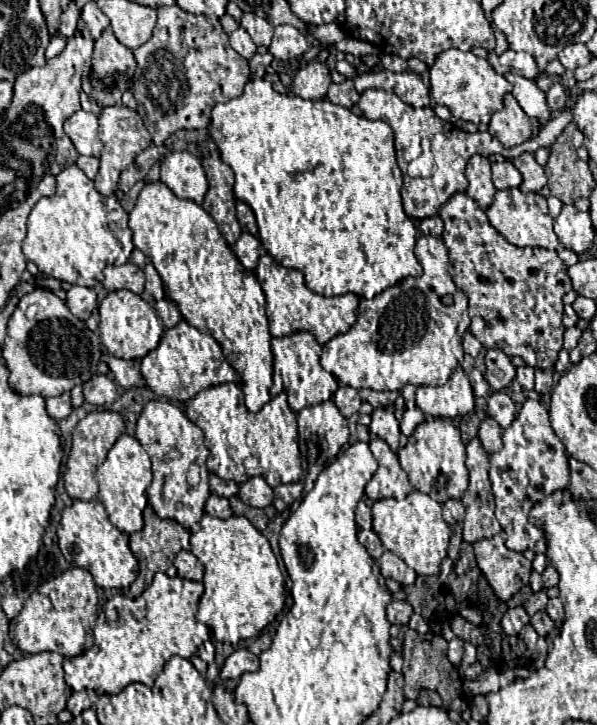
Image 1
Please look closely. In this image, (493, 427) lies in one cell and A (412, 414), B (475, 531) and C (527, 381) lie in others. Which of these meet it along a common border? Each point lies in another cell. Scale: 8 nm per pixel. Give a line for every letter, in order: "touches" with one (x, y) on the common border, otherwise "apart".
A: apart
B: touches (482, 445)
C: apart

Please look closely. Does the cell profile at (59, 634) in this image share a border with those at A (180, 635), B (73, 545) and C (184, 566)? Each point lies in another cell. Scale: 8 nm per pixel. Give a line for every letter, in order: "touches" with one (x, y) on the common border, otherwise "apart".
A: touches (93, 639)
B: touches (87, 571)
C: apart

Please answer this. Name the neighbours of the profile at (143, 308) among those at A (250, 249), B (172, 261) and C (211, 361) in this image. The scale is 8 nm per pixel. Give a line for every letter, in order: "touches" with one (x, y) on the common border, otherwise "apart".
A: apart
B: apart
C: touches (155, 348)

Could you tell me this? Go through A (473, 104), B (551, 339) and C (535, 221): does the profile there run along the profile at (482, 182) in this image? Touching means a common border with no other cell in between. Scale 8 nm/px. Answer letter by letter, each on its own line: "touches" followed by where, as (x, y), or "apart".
A: apart
B: touches (474, 200)
C: touches (492, 200)

